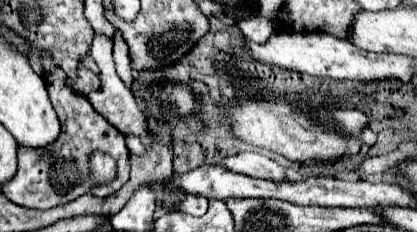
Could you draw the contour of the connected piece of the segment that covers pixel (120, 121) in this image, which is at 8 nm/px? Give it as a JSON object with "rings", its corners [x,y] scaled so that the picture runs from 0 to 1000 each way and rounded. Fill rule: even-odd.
{"rings":[[[233,147],[233,164],[223,172],[223,198],[218,198],[218,224],[213,224],[228,267],[237,276],[242,293],[242,379],[228,388],[228,397],[213,397],[209,422],[213,440],[223,448],[223,466],[247,491],[285,569],[295,578],[319,578],[329,595],[338,595],[343,621],[362,621],[367,612],[367,578],[357,569],[357,517],[353,517],[353,491],[329,457],[314,388],[295,362],[295,345],[281,328],[276,310],[276,267],[271,267],[271,181],[261,181],[257,155],[247,147]]]}

